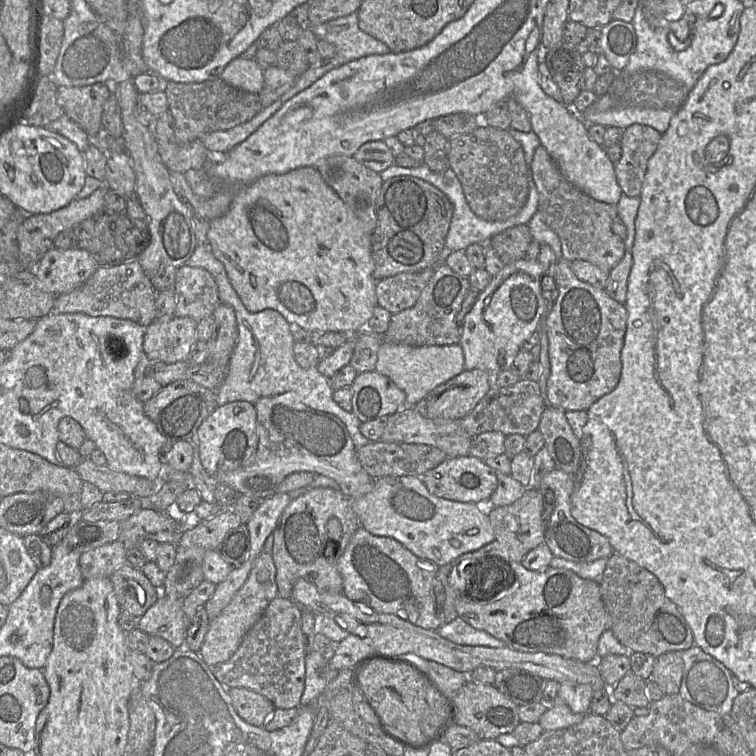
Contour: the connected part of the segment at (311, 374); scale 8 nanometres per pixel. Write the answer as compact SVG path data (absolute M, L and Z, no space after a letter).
M209 243L197 245L185 265L207 270L217 283L220 302L230 305L236 316L238 337L230 358L228 374L216 391L218 407L234 401L255 404L261 398L292 391L306 406L338 417L345 424L356 449L370 442L361 434L359 427L362 422L356 415L352 411L343 410L333 400L334 389L330 385L330 379L323 376L316 367L304 369L296 362L293 352L295 339L291 324L274 309L250 312L231 285L223 263L213 255Z

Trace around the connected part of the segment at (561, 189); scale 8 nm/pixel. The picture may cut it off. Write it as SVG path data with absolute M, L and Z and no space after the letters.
M541 145L535 150L530 169L539 194L538 211L545 224L559 237L562 257L570 262L584 260L602 270L610 271L625 253L623 240L611 229L612 222L617 217L616 205L597 201L575 187L562 175L555 161Z

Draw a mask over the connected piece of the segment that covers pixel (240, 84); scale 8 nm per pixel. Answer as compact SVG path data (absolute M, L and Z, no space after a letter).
M238 57L225 67L220 79L234 88L259 94L264 85L264 70L255 59Z

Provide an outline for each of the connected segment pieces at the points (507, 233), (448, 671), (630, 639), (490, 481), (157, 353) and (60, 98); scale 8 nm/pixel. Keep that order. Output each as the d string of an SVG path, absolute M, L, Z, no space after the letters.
M520 224L493 236L489 245L504 265L508 265L526 257L532 240L528 225Z
M414 653L404 657L409 665L423 673L437 688L445 700L453 698L460 688L469 680L468 675L455 671L445 665L424 659Z
M613 553L608 558L600 590L609 615L609 629L631 651L659 657L696 645L690 626L678 606L666 596L658 578L637 563Z
M473 456L447 458L435 468L427 471L421 479L428 492L434 496L481 506L489 504L489 498L497 487L496 472L483 460Z
M191 317L154 320L145 328L143 350L151 362L188 361L196 337L197 321Z
M95 83L86 86L58 86L57 103L71 120L87 134L97 134L102 129L102 112L113 86Z

